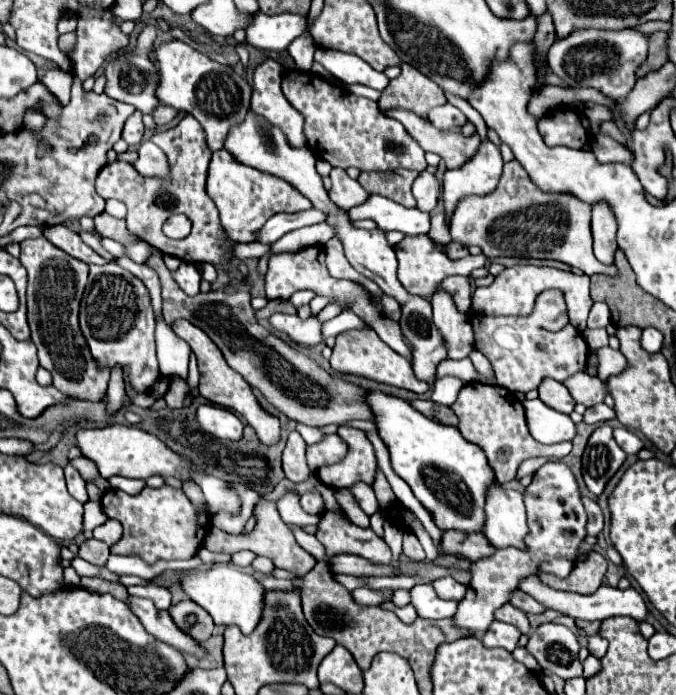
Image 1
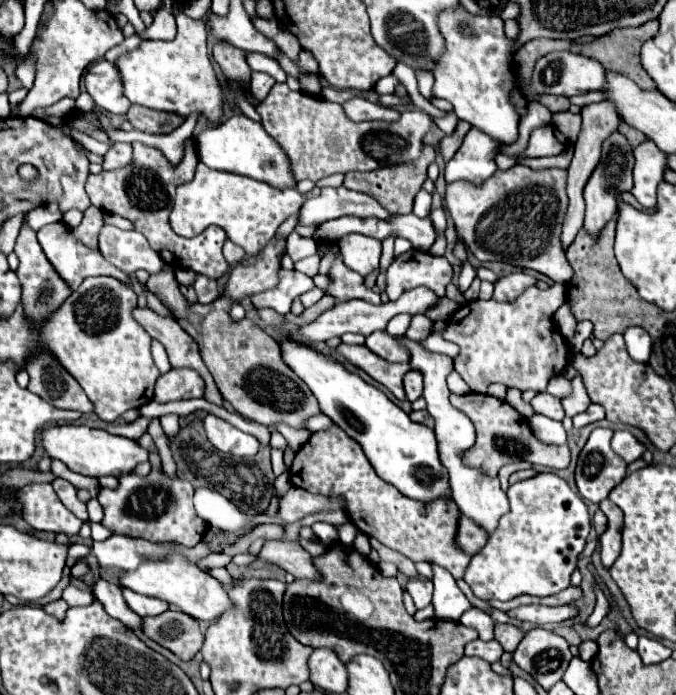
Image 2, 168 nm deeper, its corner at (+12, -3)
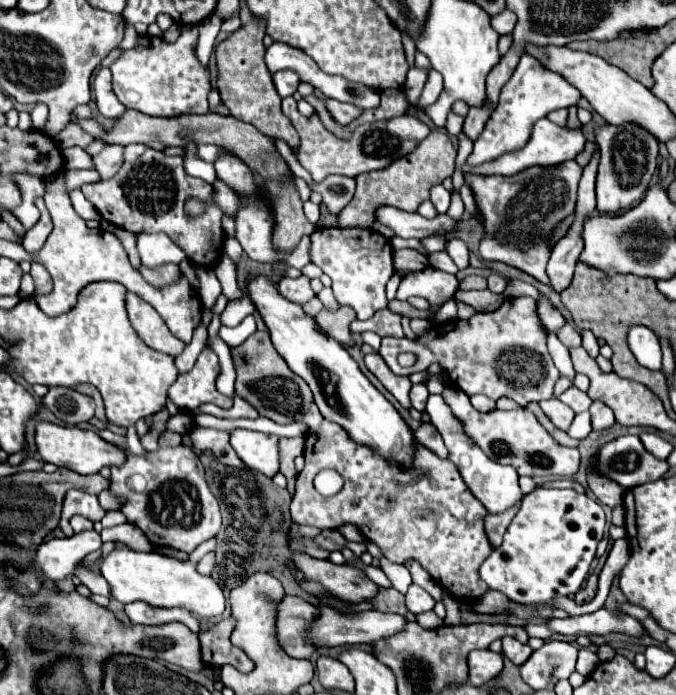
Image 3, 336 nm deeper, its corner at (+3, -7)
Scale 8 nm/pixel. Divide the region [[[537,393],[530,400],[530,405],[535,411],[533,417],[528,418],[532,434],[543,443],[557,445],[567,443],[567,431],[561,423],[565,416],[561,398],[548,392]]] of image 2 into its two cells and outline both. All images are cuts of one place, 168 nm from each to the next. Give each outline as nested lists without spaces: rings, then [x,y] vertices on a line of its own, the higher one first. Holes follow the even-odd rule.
[[[537,392],[536,396],[530,400],[530,405],[535,413],[544,415],[554,421],[563,421],[565,412],[561,403],[561,398],[555,397],[548,392]]]
[[[535,413],[533,417],[528,418],[532,434],[536,435],[540,442],[562,445],[567,443],[567,431],[560,421],[554,421]]]

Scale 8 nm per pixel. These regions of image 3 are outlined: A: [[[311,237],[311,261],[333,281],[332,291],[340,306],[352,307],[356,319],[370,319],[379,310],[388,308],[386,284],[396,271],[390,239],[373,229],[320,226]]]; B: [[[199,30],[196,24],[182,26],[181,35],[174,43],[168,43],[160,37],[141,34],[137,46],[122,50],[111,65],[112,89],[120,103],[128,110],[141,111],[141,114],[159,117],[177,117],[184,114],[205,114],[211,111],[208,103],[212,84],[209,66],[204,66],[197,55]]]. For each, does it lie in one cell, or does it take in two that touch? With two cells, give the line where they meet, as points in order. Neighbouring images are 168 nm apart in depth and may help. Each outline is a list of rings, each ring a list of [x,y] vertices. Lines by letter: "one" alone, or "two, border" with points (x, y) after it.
A: one
B: one

